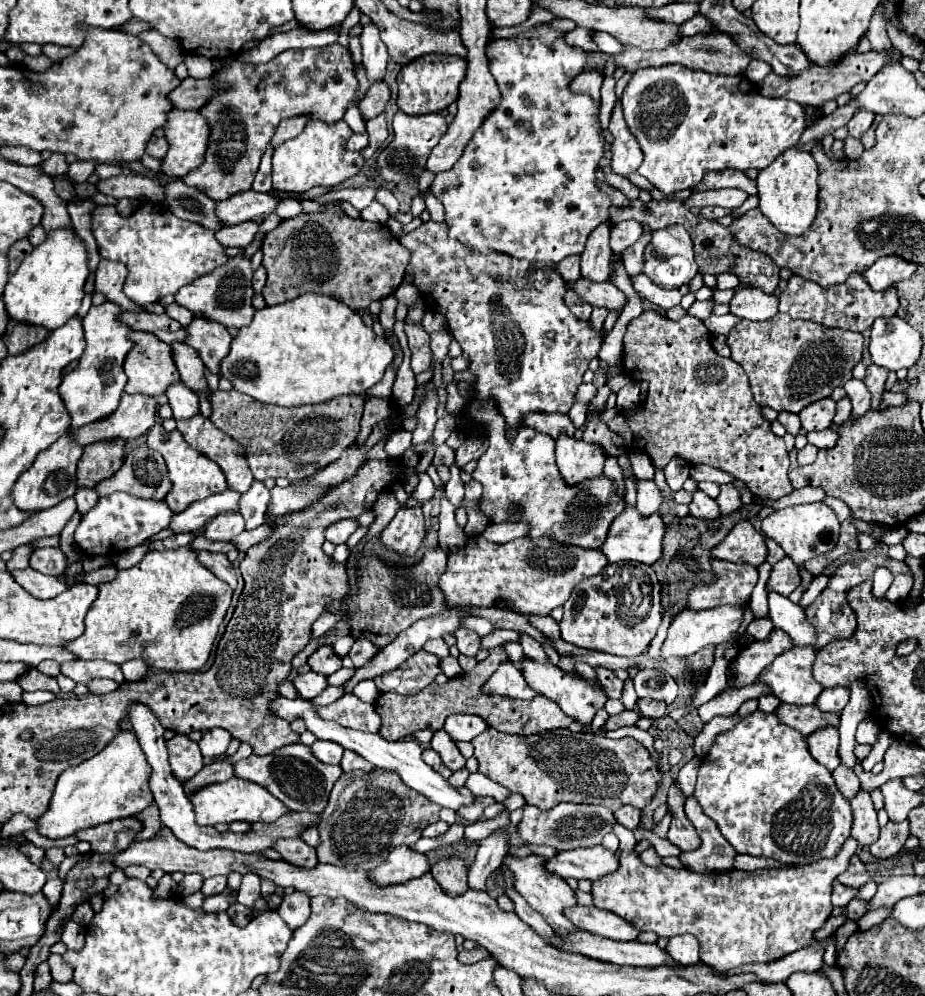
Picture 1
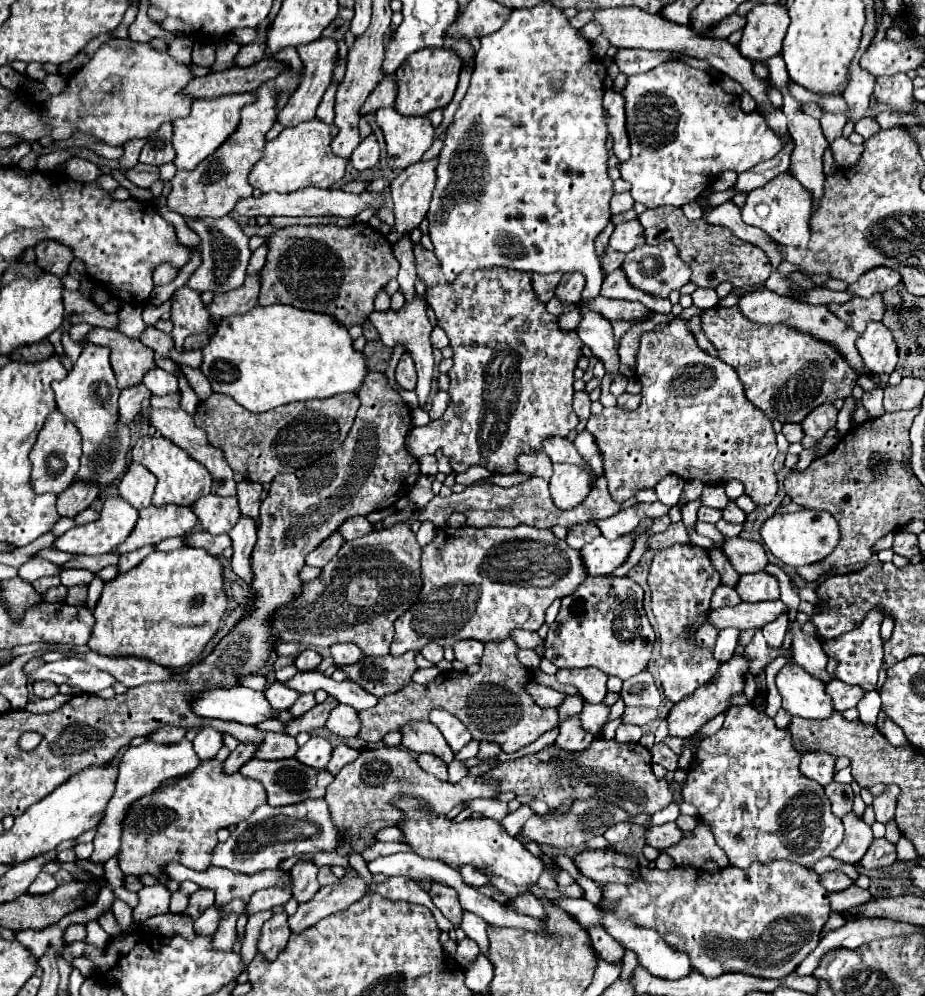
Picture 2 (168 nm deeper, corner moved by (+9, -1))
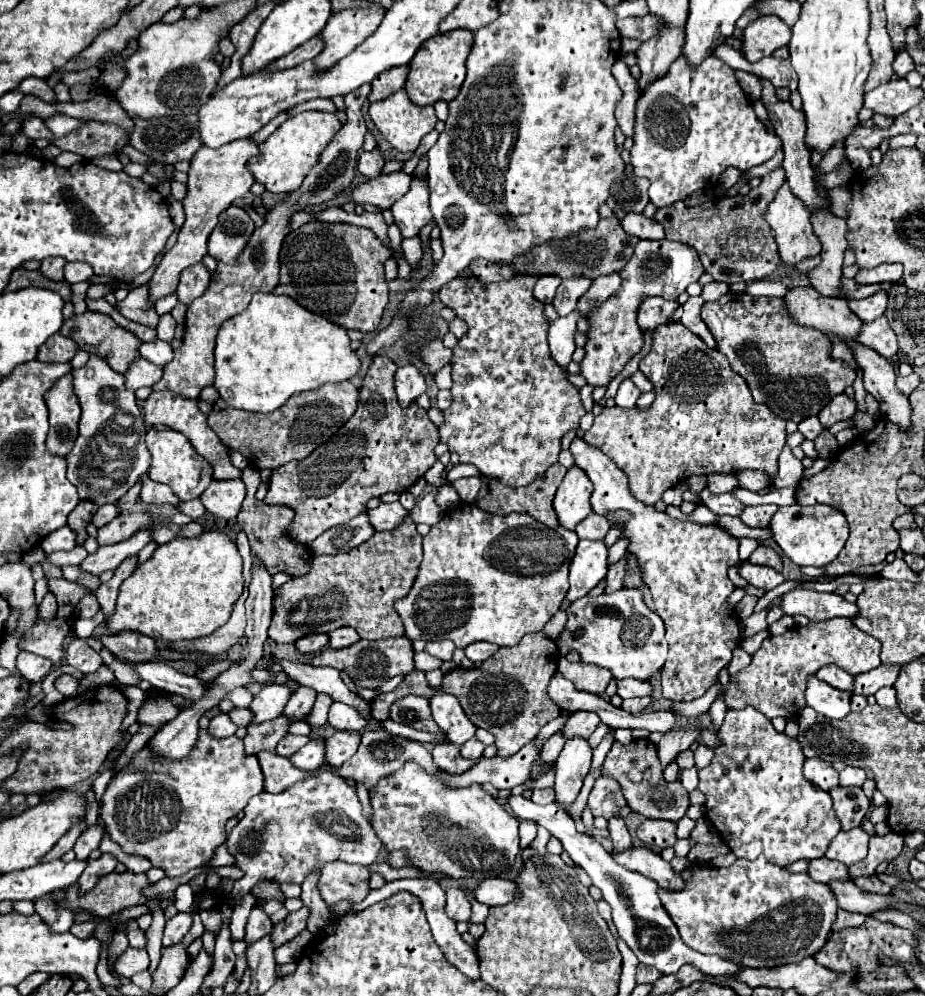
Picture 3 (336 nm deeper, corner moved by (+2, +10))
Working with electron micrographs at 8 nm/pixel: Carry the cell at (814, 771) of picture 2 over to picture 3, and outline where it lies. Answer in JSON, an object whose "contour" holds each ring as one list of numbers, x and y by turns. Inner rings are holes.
{"contour":[[809,758,809,760,805,760,803,776,805,776,811,784,819,786,819,788,825,790,825,792,829,792,831,788,839,786,839,776,837,776,837,772,831,768,829,762,823,762,823,760,819,760,819,758]]}

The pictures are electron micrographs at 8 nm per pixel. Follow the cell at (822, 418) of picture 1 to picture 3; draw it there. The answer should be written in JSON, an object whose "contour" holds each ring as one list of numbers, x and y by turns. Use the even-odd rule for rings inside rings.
{"contour":[[839,394,819,412,819,420,825,428,829,428,835,422,851,420,853,414,855,414,855,400,849,398,847,394]]}

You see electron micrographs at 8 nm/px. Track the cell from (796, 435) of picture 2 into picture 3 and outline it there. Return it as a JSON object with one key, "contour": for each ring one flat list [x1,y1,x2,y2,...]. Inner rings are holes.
{"contour":[[805,418,801,424,799,424,799,432,807,438,807,440,815,440,821,432,823,432,823,426,819,422,819,418]]}

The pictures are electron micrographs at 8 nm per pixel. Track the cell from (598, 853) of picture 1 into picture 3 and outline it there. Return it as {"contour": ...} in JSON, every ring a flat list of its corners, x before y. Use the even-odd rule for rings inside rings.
{"contour":[[631,848,621,854,613,854,613,858,621,866,655,880,663,890,683,890,685,888,679,872,675,872,669,862,665,862,657,852,649,848]]}

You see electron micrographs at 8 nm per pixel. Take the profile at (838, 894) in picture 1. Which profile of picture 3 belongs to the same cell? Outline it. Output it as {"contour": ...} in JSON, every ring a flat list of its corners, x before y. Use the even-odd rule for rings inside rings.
{"contour":[[871,876,871,878,857,878,855,884,865,890,865,892,871,892,871,894,891,894,891,886,881,882,877,876]]}

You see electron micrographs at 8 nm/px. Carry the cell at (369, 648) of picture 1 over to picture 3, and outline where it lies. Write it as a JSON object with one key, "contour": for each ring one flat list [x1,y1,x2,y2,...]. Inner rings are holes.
{"contour":[[345,626,345,628,337,628,335,632,331,632,329,638,331,638,331,640,329,640,329,646,331,646,331,648,343,648,343,646,355,644,355,642,359,640,359,634,357,634,353,628]]}

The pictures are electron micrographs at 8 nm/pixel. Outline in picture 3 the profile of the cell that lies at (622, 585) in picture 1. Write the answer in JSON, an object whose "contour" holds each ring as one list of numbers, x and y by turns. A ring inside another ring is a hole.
{"contour":[[621,588,613,594,601,594,597,598,583,596,571,602,567,616,567,626,557,642,561,654,575,648,583,662,611,670,615,680,651,680,657,672,661,672,667,658,663,620,645,606,639,590]]}

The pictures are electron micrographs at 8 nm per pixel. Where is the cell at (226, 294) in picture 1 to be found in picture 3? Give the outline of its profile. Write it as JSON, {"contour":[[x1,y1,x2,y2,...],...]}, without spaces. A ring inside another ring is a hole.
{"contour":[[229,206,223,214,219,214,219,222,209,234,209,254,215,260,235,262,253,228,253,220,243,208]]}

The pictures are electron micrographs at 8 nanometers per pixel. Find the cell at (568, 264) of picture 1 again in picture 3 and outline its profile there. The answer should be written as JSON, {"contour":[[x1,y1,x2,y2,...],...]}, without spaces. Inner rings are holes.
{"contour":[[539,278,535,284,533,296,543,304,551,304,555,298,555,290,557,290,559,282,561,282,561,278]]}

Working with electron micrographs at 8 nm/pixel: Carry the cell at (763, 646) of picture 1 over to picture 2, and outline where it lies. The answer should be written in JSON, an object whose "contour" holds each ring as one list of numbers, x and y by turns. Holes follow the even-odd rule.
{"contour":[[734,655,730,661,722,663,718,667,718,673,708,681,704,683,700,689,696,689,694,693,690,693,688,697,684,697,680,703,676,703,668,715,668,727,670,727,670,735,676,735,676,737,692,737,700,731,700,727,716,717,718,713,722,713,724,709,730,707,730,701,734,695,742,693,744,691,744,681,746,681,746,673,750,673,750,659,746,655]]}

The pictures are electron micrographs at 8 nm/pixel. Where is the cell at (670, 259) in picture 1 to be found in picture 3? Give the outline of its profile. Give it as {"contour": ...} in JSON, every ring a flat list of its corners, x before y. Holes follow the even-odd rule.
{"contour":[[639,240,635,246,635,254,621,270,621,288,609,296,599,310,595,310,587,322,587,344,585,344,585,358,581,360,581,376,591,386,609,386,609,382,623,372,625,364,641,352,645,340,643,332,637,326,637,310,645,298,661,296,665,300,677,300,681,292,693,282,697,282,703,274,703,266,699,262,699,254,695,248,681,244,681,242,653,242,653,240]]}

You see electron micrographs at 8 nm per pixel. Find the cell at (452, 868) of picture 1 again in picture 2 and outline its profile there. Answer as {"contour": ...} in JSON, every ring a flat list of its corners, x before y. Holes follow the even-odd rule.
{"contour":[[432,883,430,887,430,897,434,901,434,905,444,913,444,917,448,921,456,921,456,917,460,917,460,901,458,901,458,893,448,887,448,885,440,885,440,883]]}

